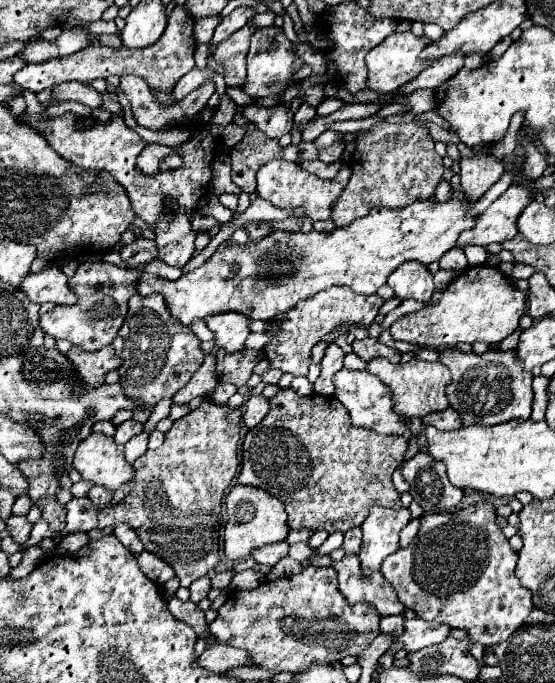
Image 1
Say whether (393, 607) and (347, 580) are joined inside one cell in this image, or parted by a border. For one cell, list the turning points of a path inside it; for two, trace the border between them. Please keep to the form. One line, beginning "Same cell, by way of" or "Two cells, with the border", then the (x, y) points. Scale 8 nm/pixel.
Same cell, by way of (372, 588)

